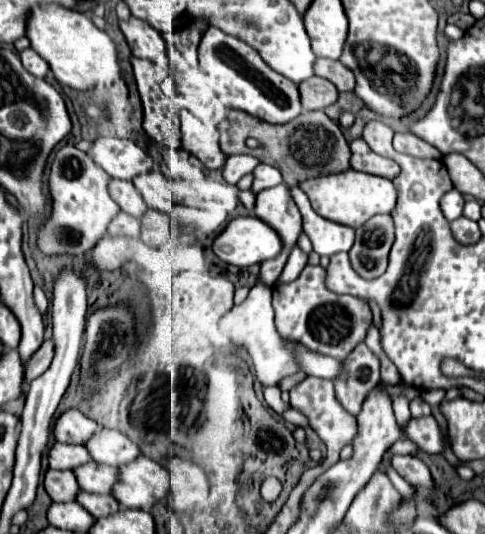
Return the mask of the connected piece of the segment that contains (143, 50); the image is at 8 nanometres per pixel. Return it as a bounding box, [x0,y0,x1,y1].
[120,17,168,71]

